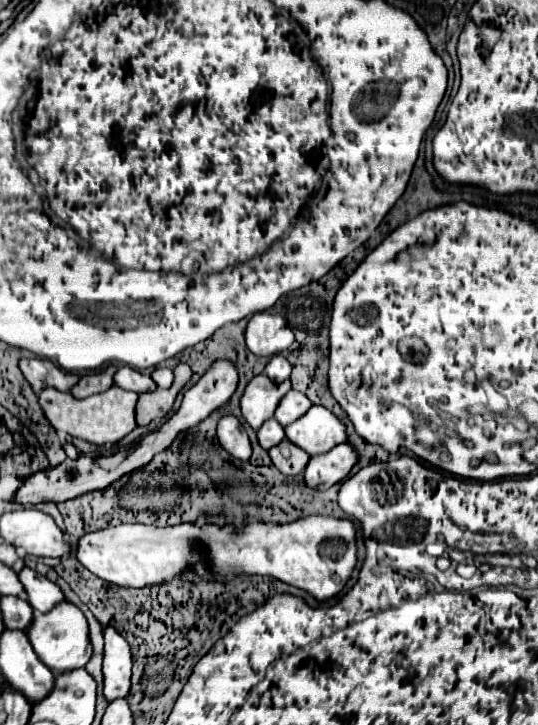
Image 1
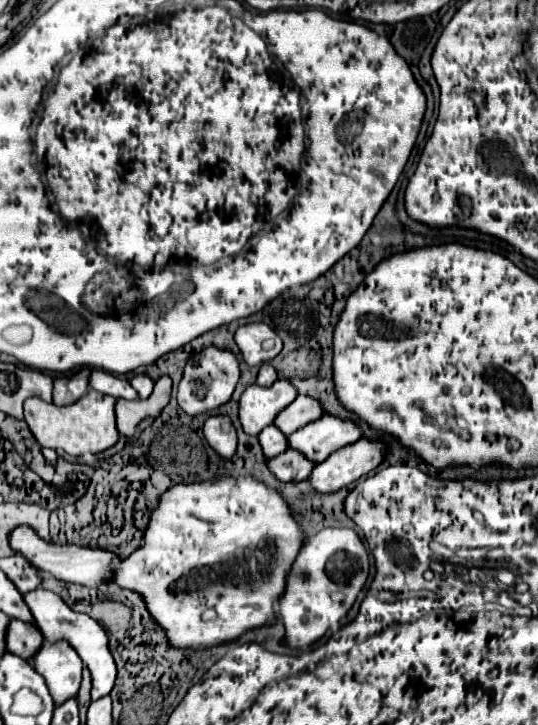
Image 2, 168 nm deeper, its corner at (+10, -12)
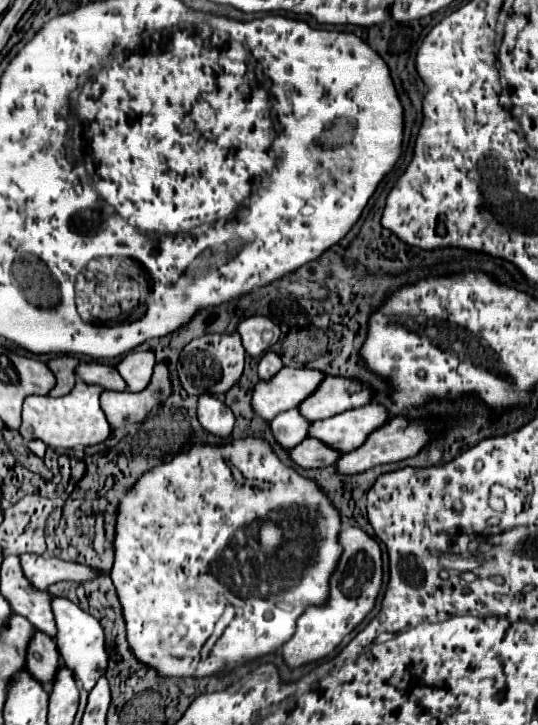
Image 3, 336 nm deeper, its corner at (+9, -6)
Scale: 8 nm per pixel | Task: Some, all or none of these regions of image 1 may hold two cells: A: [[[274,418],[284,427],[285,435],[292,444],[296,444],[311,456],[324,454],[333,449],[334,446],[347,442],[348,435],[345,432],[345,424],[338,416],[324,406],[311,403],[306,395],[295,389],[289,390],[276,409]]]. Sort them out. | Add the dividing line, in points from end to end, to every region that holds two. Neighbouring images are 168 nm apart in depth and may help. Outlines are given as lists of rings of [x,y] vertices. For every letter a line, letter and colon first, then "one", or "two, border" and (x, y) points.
A: two, border (313, 404), (305, 413), (284, 427)

